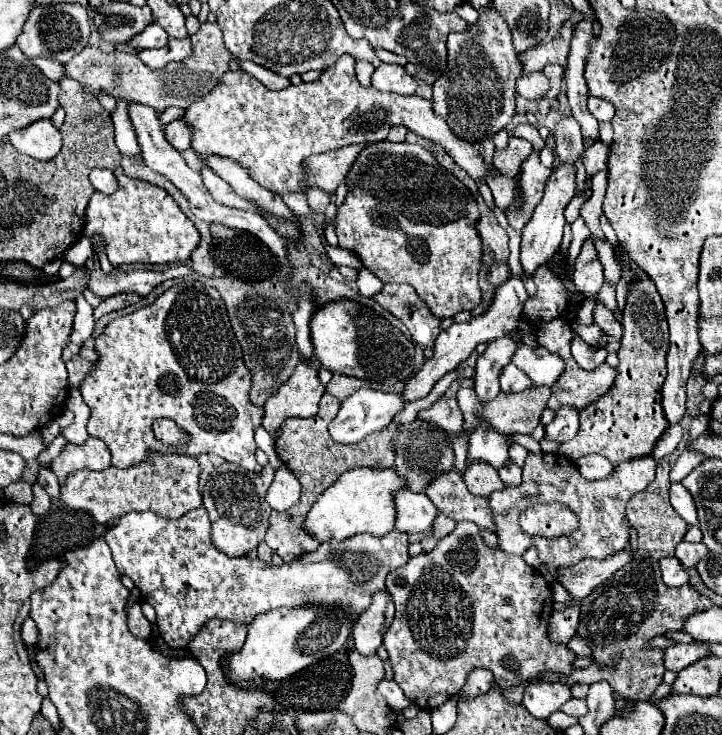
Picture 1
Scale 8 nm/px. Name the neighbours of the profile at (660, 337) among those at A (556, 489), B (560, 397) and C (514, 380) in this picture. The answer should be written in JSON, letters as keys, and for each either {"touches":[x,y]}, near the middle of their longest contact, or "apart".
{"A":{"touches":[632,459]},"B":{"touches":[604,391]},"C":"apart"}

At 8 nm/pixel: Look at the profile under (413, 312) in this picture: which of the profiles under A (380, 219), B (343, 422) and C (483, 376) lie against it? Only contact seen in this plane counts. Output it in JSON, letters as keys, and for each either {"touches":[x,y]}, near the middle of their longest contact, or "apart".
{"A":{"touches":[418,294]},"B":"apart","C":"apart"}

